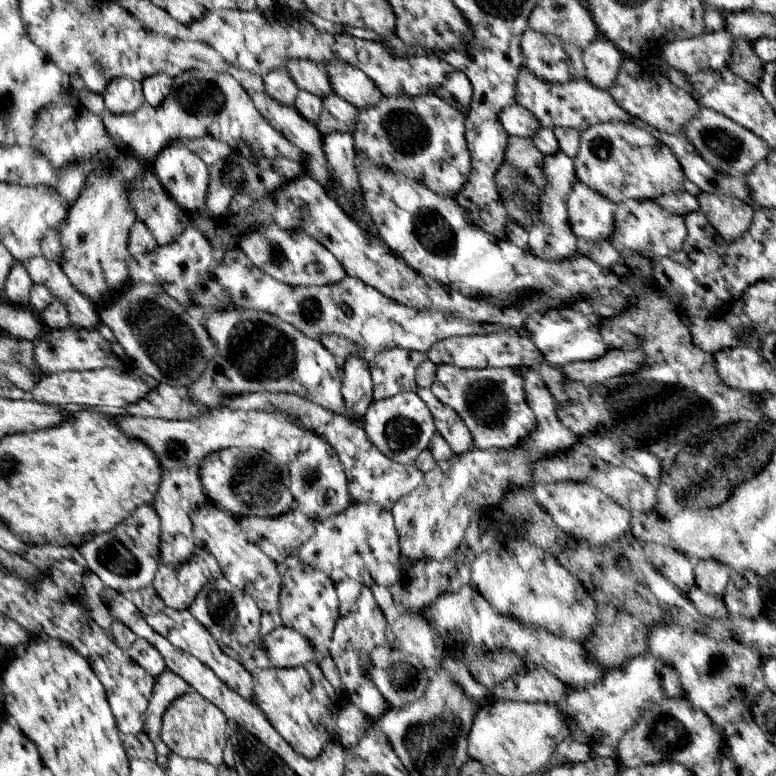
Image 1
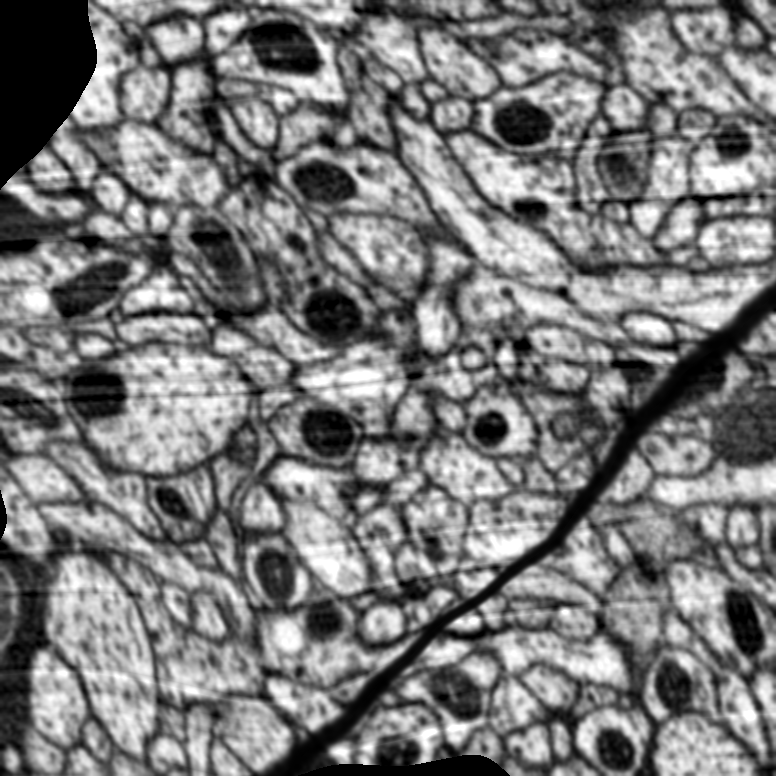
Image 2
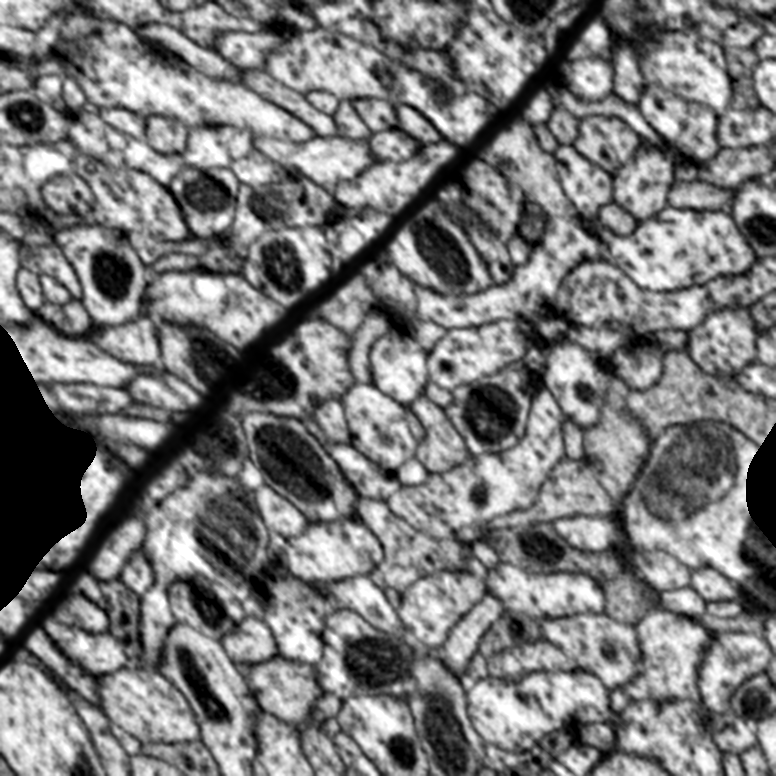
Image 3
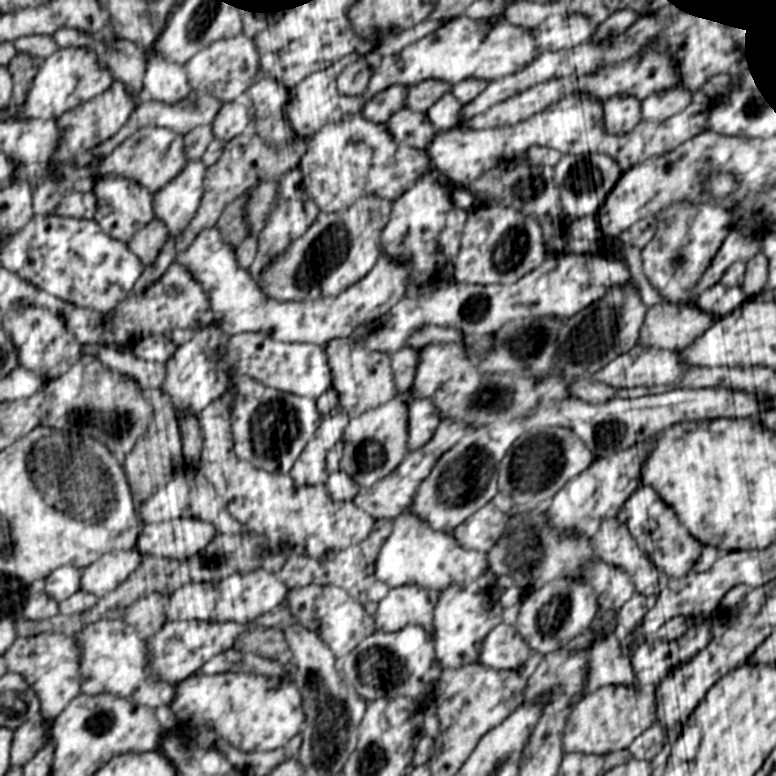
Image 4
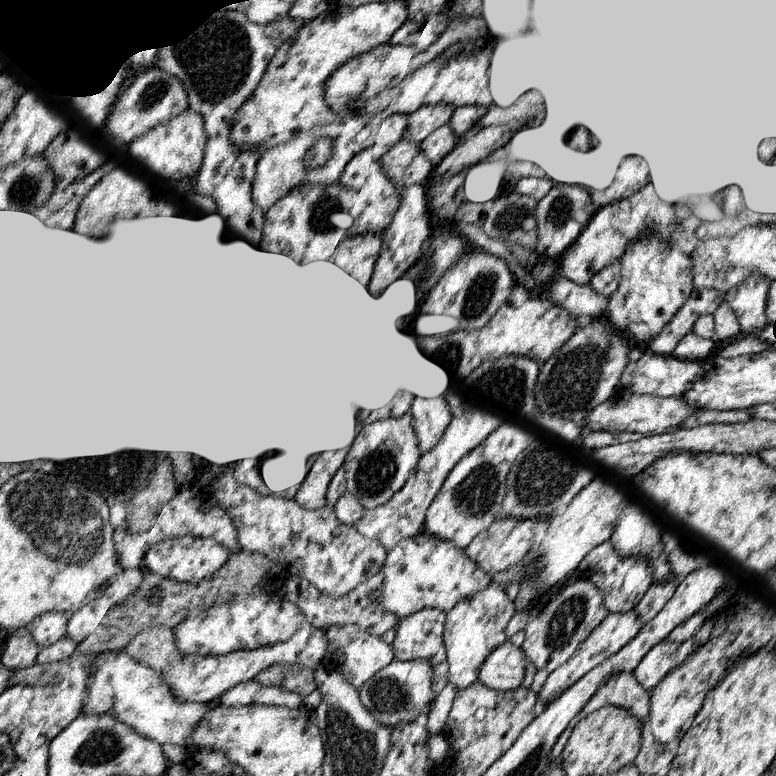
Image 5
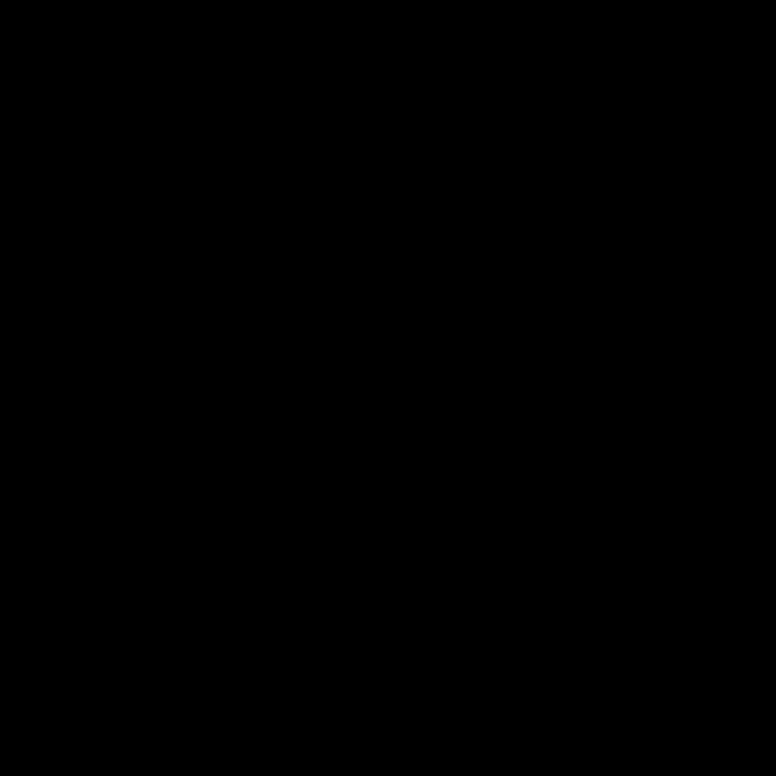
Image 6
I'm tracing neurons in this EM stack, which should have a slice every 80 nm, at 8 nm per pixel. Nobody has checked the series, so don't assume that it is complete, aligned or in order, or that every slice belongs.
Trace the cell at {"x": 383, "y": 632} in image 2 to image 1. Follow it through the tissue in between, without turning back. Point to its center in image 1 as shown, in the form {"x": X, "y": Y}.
{"x": 284, "y": 649}

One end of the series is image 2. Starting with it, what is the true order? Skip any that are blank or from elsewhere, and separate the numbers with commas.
2, 1, 5, 4, 3

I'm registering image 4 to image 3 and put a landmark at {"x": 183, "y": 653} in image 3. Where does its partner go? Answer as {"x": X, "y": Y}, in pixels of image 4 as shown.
{"x": 580, "y": 664}

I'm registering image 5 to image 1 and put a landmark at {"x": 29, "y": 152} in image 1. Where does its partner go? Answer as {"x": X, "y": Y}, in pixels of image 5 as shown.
{"x": 727, "y": 194}

